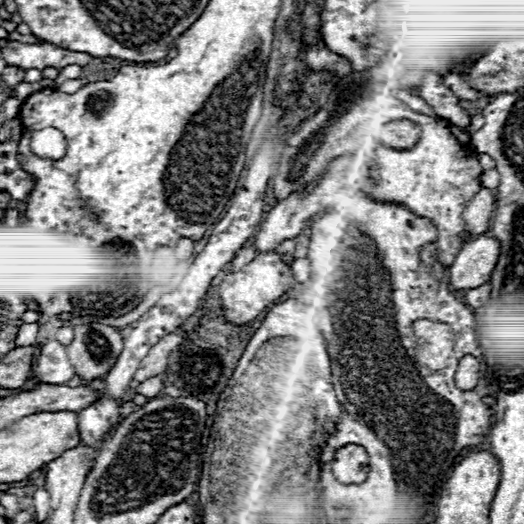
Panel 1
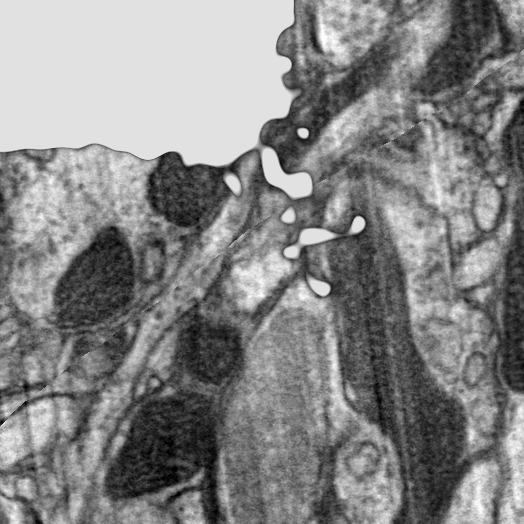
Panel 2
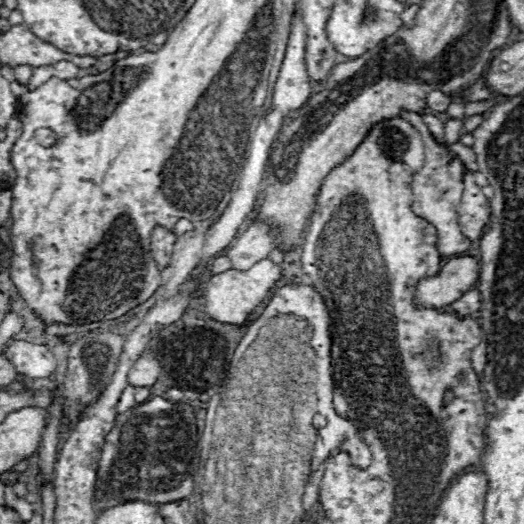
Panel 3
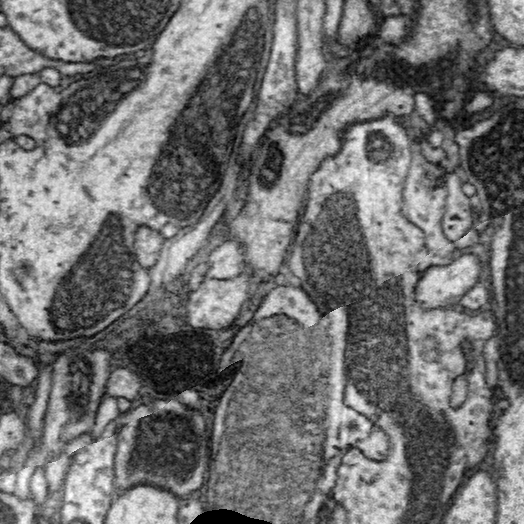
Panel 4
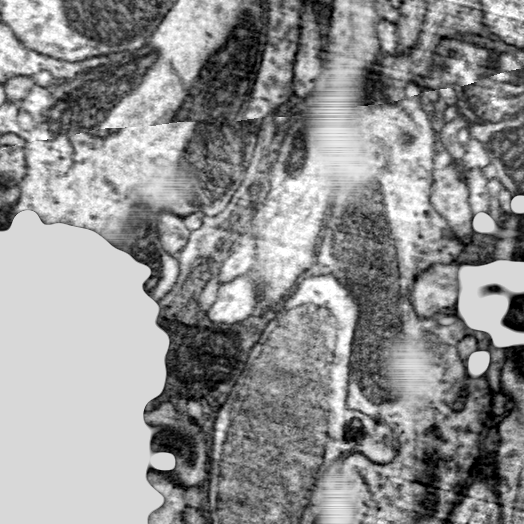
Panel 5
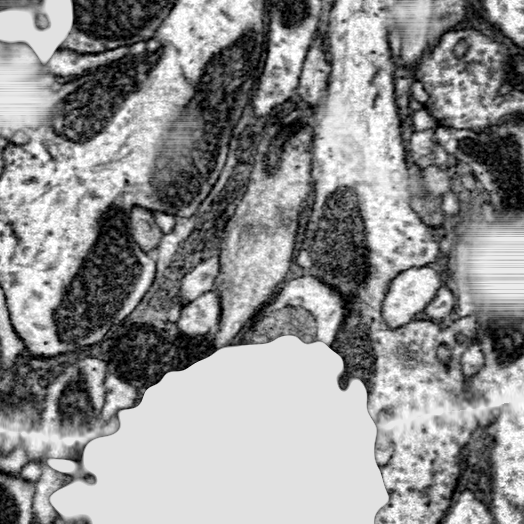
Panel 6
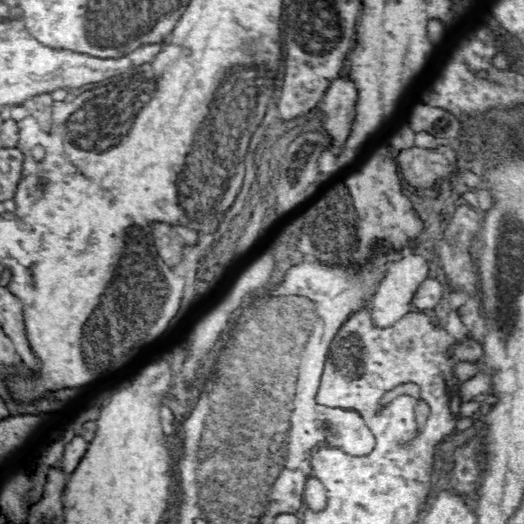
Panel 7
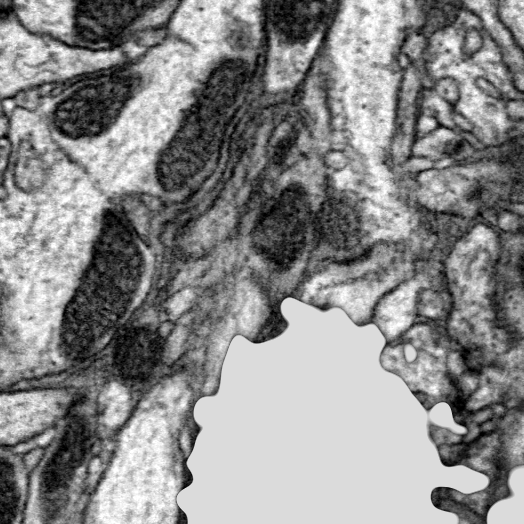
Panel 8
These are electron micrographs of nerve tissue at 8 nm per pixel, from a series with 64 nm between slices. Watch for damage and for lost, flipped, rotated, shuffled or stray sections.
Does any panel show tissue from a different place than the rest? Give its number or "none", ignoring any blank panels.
none

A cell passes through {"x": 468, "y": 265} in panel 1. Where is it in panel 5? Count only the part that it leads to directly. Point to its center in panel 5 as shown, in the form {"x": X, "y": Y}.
{"x": 440, "y": 287}

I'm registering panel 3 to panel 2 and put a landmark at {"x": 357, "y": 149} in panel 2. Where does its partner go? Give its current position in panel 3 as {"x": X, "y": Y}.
{"x": 369, "y": 139}

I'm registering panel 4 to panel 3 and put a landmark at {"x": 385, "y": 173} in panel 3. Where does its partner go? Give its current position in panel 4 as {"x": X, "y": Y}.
{"x": 373, "y": 179}

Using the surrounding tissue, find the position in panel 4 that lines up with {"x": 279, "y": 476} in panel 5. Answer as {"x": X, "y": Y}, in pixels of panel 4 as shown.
{"x": 276, "y": 474}

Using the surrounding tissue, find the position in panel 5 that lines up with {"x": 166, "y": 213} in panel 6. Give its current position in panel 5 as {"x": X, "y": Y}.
{"x": 189, "y": 209}

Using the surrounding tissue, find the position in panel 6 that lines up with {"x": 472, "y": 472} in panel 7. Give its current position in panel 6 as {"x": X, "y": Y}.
{"x": 490, "y": 480}

